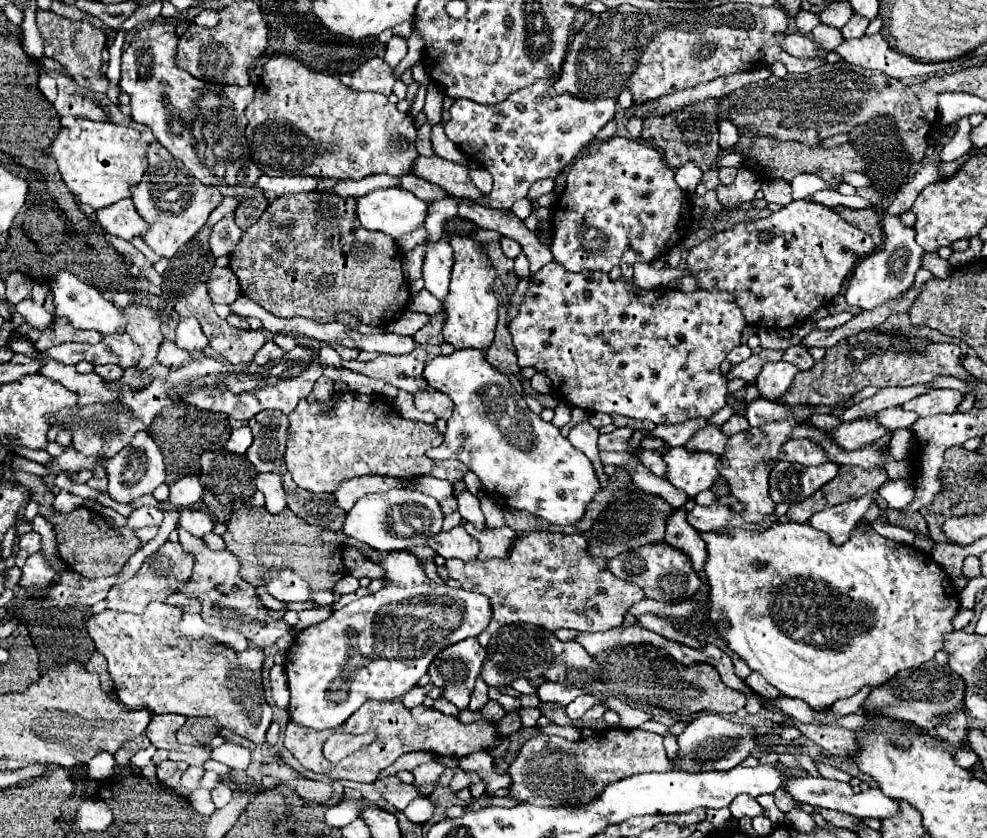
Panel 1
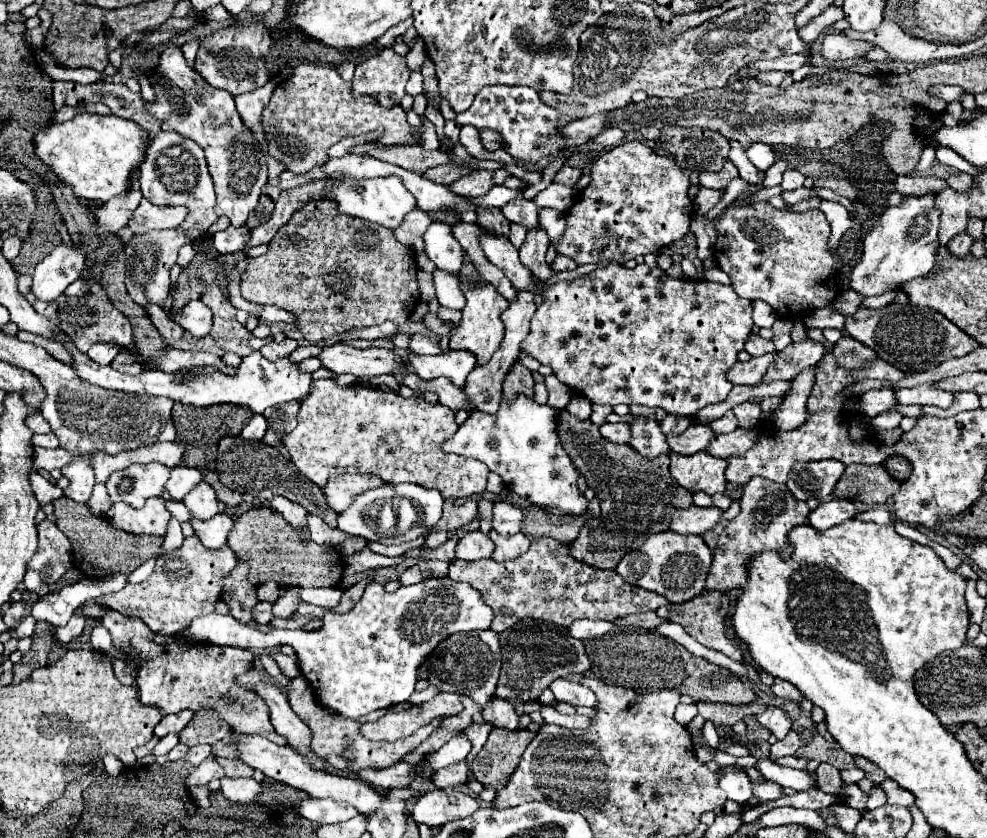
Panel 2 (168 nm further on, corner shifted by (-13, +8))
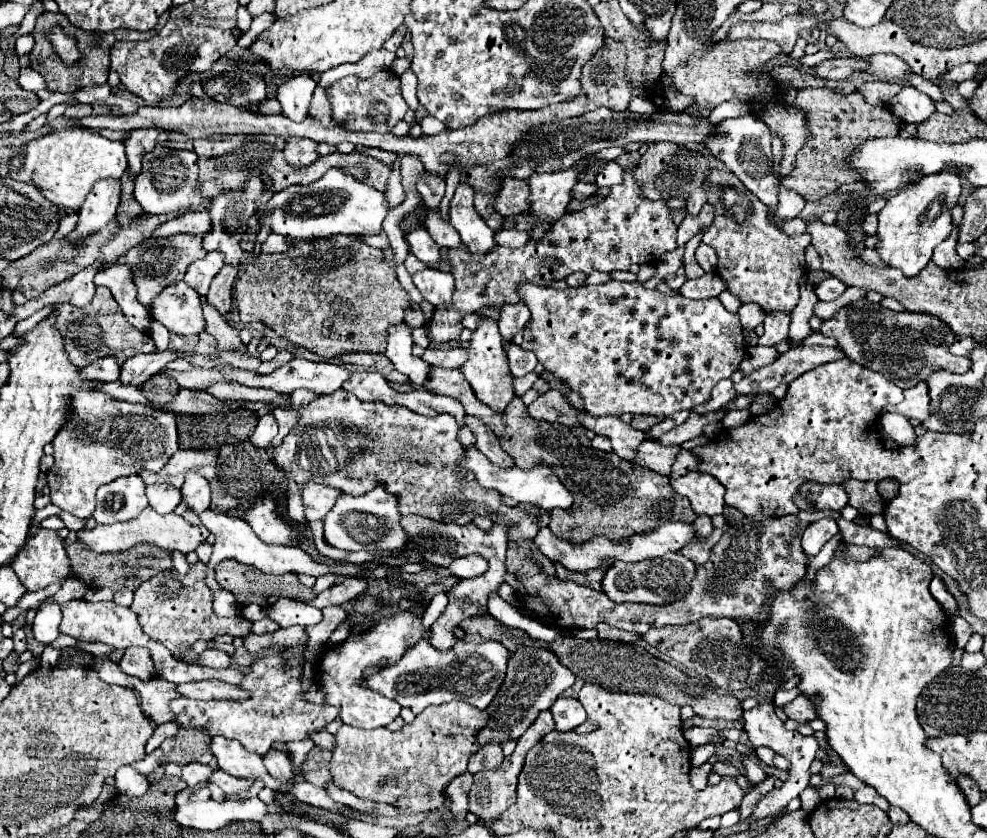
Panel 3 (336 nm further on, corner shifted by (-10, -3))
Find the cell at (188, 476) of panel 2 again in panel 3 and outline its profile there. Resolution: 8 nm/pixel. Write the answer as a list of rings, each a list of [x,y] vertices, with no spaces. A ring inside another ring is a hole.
[[[167,483],[147,485],[147,497],[149,497],[149,505],[157,513],[171,513],[173,507],[177,507],[181,501],[181,491]]]

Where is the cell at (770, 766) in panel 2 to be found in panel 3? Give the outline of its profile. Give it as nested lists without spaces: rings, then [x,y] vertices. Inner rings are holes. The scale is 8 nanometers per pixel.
[[[751,753],[751,755],[739,755],[739,761],[745,767],[745,775],[747,775],[749,783],[759,785],[761,781],[765,781],[765,773],[761,771],[761,765],[759,765],[759,759],[755,757],[755,753]]]

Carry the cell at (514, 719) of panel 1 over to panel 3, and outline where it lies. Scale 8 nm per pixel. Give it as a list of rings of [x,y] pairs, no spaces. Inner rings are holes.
[[[559,697],[555,705],[551,707],[553,719],[555,719],[555,729],[557,731],[573,731],[577,725],[587,721],[583,705],[573,699],[573,697]]]

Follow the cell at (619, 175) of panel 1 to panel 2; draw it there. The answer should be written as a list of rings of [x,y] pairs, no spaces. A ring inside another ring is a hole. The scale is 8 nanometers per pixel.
[[[632,140],[606,150],[594,164],[590,184],[566,212],[566,232],[556,250],[578,264],[628,262],[640,254],[658,254],[664,246],[680,240],[694,214],[688,196],[690,178],[674,158],[656,154],[650,146]]]

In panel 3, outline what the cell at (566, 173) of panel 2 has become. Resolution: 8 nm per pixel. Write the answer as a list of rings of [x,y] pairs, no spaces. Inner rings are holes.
[[[579,181],[577,185],[575,185],[575,191],[573,191],[573,197],[575,199],[587,199],[587,197],[591,197],[591,195],[597,195],[597,185],[595,183],[583,183],[583,181]]]

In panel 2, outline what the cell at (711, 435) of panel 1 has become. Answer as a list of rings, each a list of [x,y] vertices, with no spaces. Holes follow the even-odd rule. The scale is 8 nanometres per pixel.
[[[692,424],[688,426],[688,430],[680,436],[676,434],[666,434],[670,450],[678,452],[678,454],[696,454],[700,450],[706,450],[710,446],[710,440],[716,434],[712,432],[712,428],[708,424]]]

